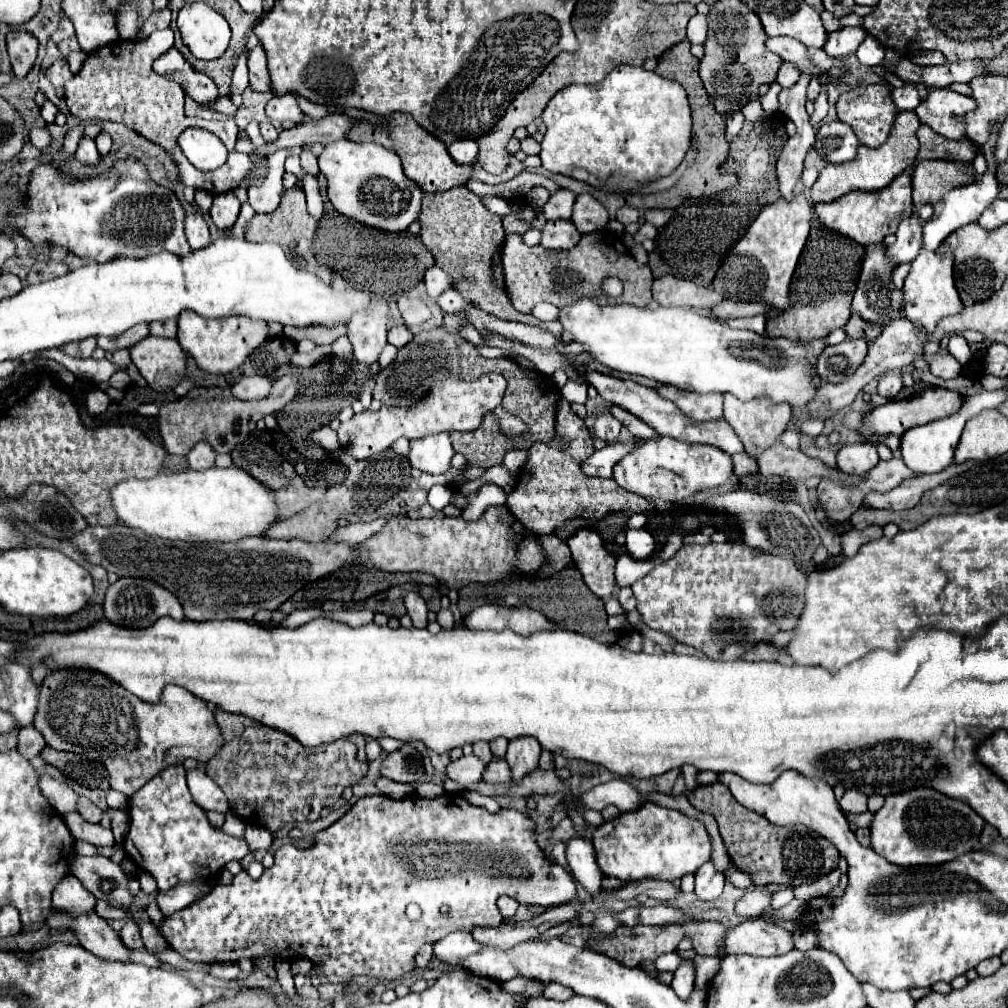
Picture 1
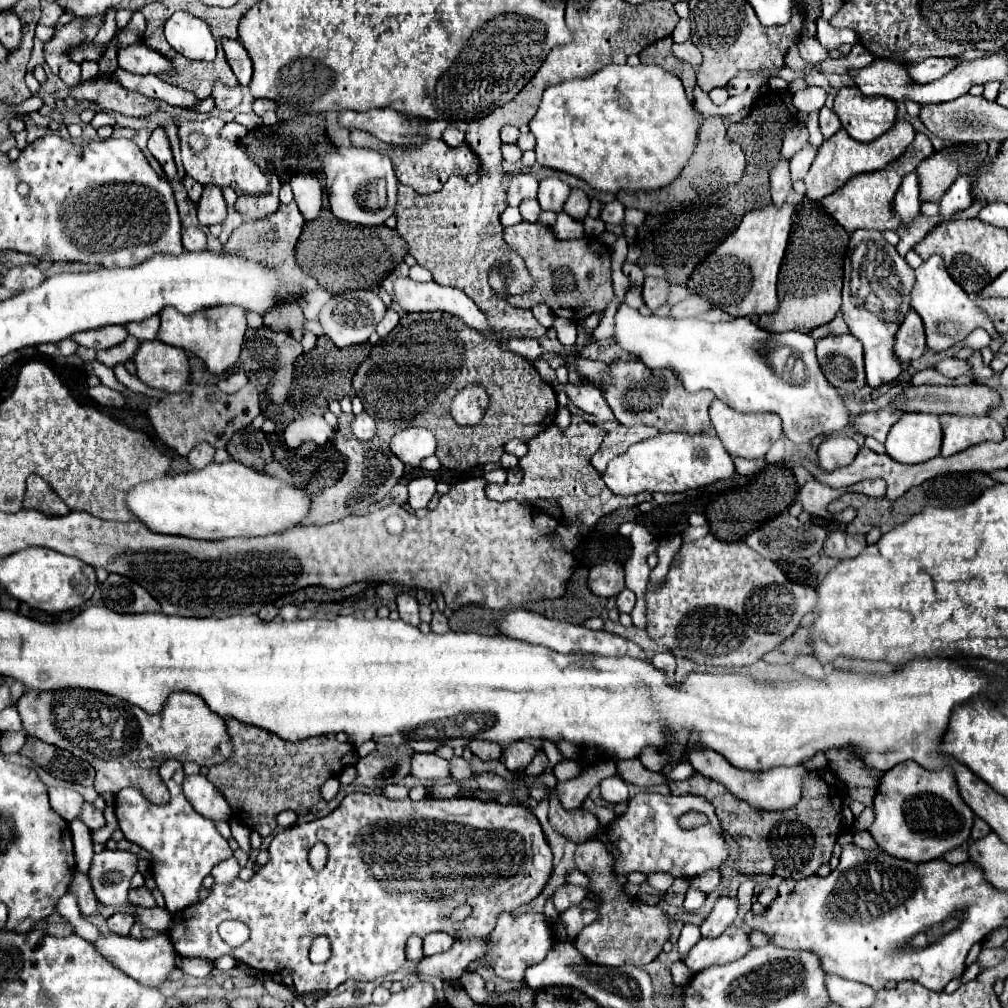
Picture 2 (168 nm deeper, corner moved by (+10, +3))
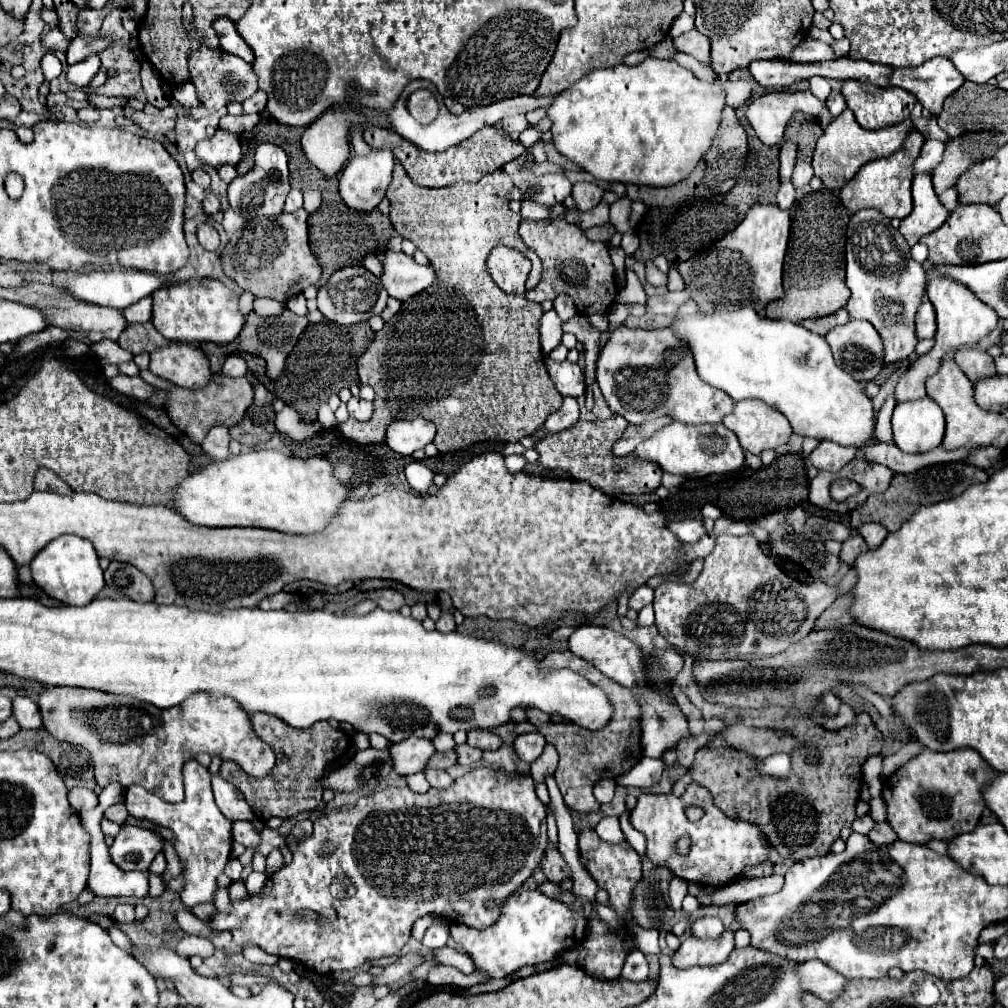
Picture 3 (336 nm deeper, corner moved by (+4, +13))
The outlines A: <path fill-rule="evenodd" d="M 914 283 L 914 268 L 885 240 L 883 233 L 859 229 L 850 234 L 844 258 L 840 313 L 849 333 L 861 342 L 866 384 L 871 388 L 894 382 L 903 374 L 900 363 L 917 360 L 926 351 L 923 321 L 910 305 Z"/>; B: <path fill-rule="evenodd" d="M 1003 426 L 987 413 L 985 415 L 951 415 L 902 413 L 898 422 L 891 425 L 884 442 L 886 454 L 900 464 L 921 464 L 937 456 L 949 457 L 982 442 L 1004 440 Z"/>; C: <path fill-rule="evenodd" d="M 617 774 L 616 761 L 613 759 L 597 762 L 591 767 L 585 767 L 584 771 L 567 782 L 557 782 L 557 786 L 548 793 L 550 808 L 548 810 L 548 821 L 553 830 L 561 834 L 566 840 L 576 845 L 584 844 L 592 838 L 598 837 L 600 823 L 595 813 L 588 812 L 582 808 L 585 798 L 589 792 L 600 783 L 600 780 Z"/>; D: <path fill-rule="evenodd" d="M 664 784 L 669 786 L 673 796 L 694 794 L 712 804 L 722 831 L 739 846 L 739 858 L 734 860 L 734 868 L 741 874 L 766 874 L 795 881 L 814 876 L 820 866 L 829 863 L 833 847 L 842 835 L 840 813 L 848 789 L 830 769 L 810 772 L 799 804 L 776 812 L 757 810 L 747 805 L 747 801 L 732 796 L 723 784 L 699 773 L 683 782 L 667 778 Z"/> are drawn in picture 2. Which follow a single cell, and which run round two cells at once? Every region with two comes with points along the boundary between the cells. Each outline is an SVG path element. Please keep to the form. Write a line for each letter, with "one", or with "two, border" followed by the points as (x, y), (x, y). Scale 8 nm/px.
A: two, border (910, 309), (900, 321), (893, 337), (892, 352), (900, 362)
B: two, border (939, 417), (942, 436), (940, 454)
C: two, border (554, 788), (558, 802), (564, 809), (581, 808)
D: one

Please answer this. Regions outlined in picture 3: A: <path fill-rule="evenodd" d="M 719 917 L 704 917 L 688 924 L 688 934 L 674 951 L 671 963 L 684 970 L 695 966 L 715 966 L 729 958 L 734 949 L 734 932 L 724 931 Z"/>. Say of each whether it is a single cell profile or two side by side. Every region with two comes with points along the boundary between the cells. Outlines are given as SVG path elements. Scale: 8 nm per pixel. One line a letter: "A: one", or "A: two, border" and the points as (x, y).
A: two, border (723, 930), (716, 937), (704, 939), (698, 939), (688, 934)

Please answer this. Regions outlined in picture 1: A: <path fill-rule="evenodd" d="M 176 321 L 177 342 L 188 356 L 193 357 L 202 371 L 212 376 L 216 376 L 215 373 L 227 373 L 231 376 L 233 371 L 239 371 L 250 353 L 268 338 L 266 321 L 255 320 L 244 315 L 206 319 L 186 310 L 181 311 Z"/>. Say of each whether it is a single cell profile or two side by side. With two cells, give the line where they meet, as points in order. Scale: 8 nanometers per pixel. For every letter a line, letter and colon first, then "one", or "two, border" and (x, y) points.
A: one

